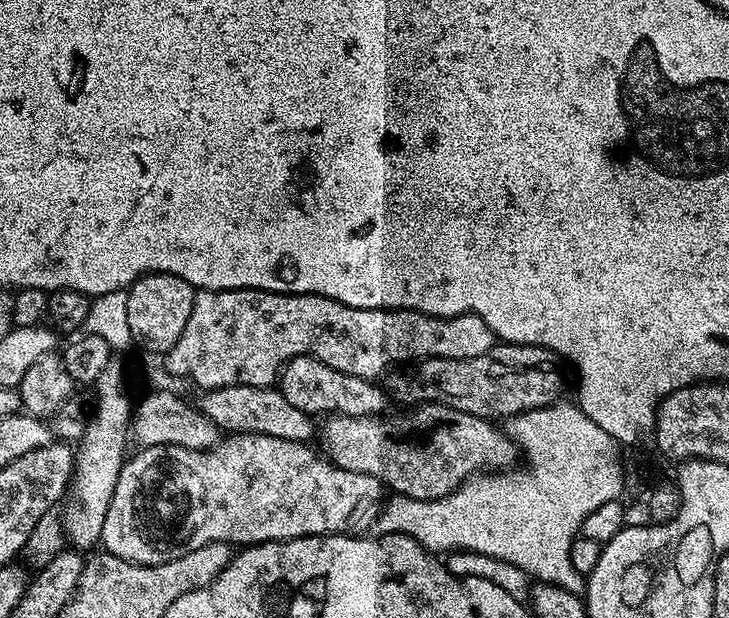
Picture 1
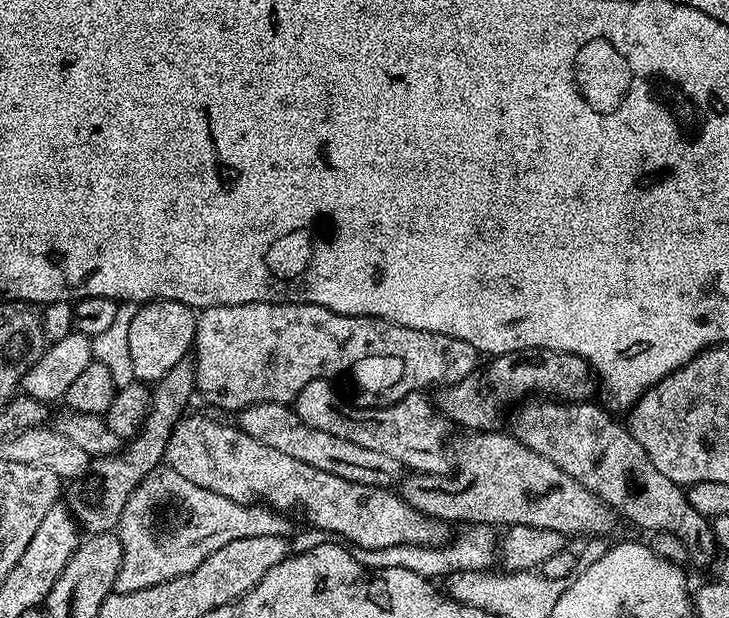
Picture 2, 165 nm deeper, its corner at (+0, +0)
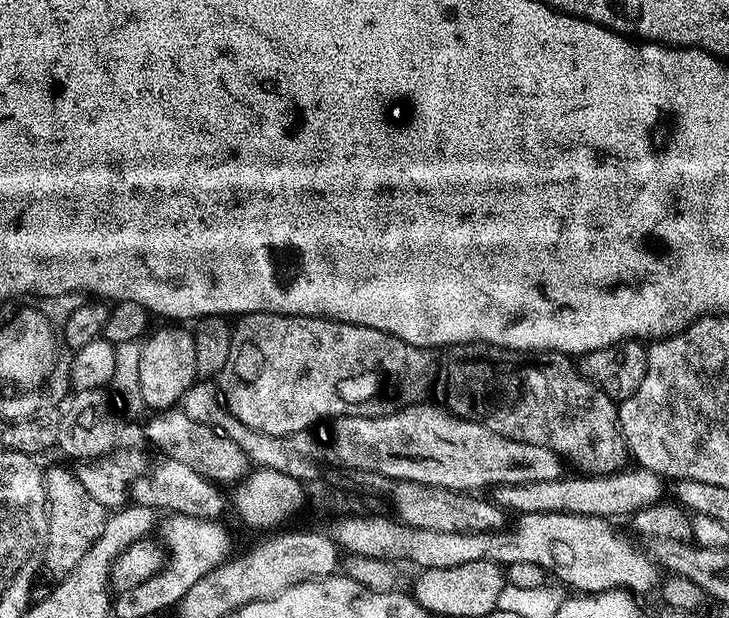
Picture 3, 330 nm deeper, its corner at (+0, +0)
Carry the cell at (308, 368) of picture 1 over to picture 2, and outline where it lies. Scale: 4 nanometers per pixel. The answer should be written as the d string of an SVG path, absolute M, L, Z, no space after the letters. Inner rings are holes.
M314 380L306 382L302 390L296 394L294 407L298 418L306 422L306 426L314 426L314 430L326 430L326 434L334 434L334 438L346 438L346 442L354 442L358 446L366 446L366 450L378 450L378 454L390 454L405 469L413 468L413 473L429 472L432 476L447 473L450 468L450 448L444 445L450 424L447 419L427 400L427 395L413 394L403 396L395 402L385 403L380 408L351 408L336 393L337 385L331 380Z

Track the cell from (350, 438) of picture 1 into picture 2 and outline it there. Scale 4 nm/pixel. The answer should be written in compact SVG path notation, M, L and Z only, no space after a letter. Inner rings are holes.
M504 430L494 432L469 431L457 442L454 452L454 471L451 475L432 476L429 472L413 475L413 480L401 479L398 484L399 495L407 504L424 516L430 516L437 522L453 520L459 526L486 524L497 526L530 526L561 532L566 538L572 538L581 532L584 538L607 537L612 528L614 513L607 504L596 497L595 492L587 492L581 484L574 482L566 470L554 466L550 458L542 458L530 446L526 446L517 436Z

